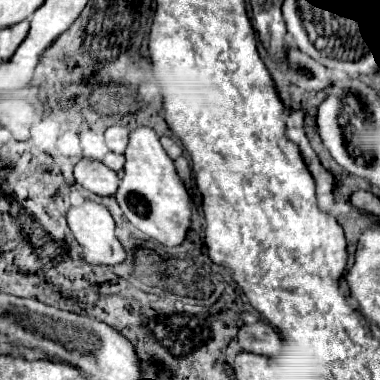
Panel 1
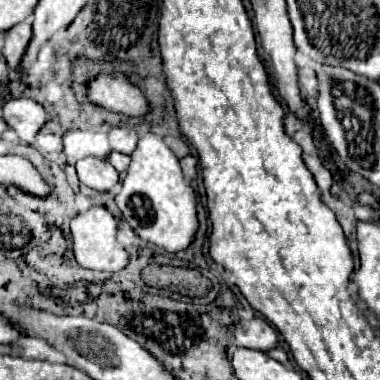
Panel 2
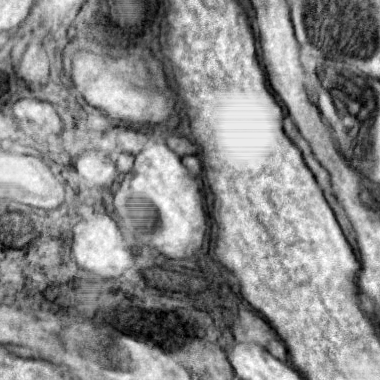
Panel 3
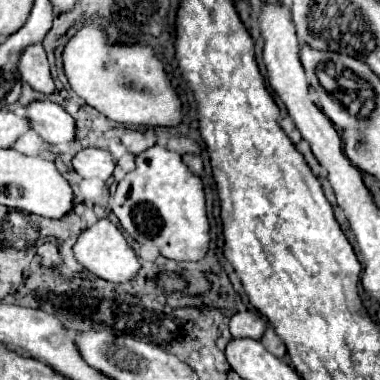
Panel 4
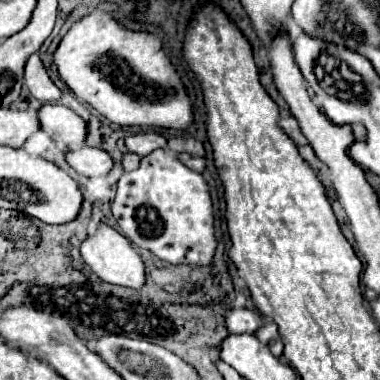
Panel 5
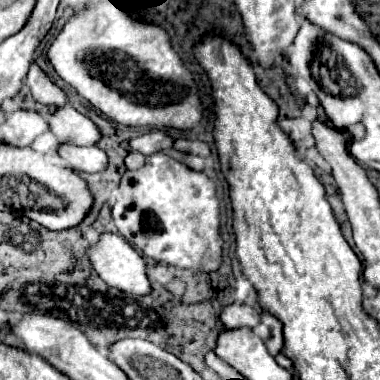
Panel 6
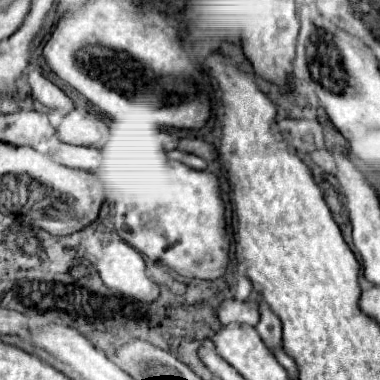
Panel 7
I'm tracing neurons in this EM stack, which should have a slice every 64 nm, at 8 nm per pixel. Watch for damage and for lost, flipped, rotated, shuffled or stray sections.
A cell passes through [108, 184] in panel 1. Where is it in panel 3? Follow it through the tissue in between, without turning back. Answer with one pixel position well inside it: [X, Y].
[101, 170]

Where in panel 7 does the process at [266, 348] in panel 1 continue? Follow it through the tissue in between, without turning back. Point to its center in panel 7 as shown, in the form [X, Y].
[232, 311]

